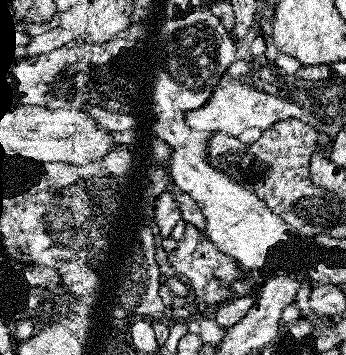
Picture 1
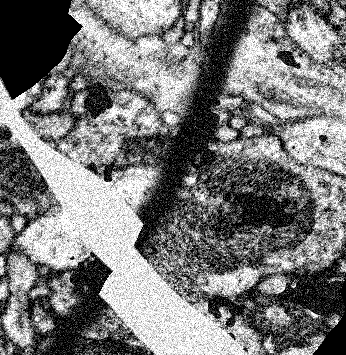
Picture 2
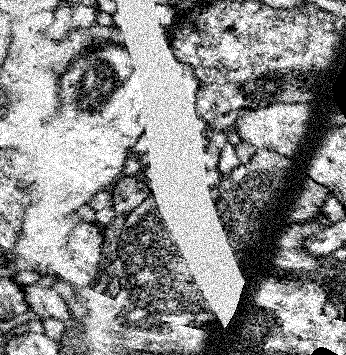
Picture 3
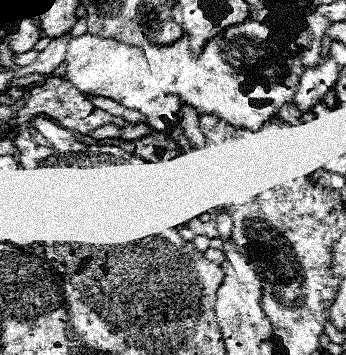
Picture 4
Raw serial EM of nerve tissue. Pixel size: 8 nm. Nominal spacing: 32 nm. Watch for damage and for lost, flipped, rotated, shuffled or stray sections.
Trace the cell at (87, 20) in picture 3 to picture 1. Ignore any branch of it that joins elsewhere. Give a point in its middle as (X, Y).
(224, 11)

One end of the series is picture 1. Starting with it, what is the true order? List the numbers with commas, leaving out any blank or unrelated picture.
1, 2, 4, 3

